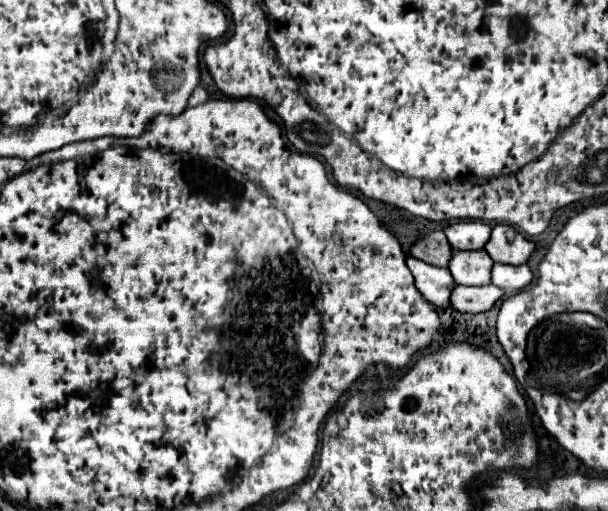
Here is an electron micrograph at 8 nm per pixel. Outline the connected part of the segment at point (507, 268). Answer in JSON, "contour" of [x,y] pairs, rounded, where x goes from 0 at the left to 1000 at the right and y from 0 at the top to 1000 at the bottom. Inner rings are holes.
{"contour":[[[816,515],[809,523],[809,558],[829,566],[832,573],[849,573],[878,550],[878,534],[872,519],[826,519]]]}

